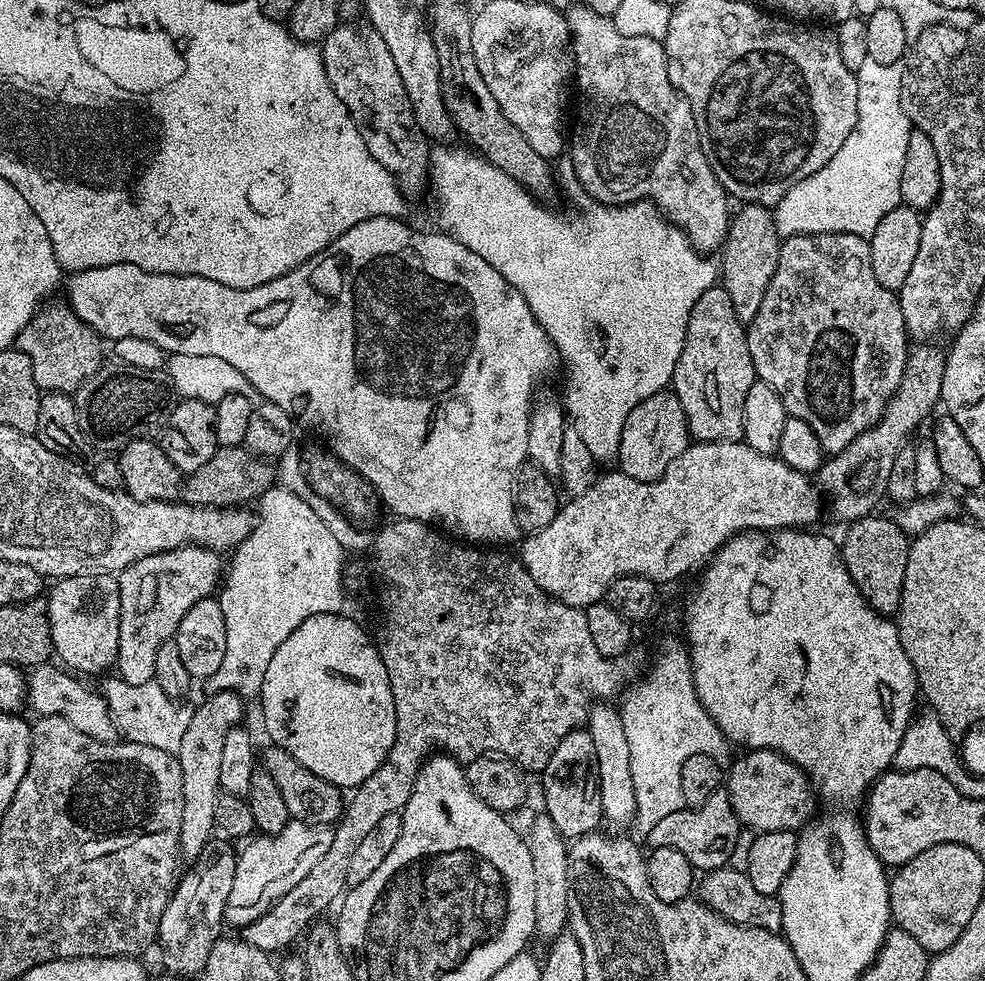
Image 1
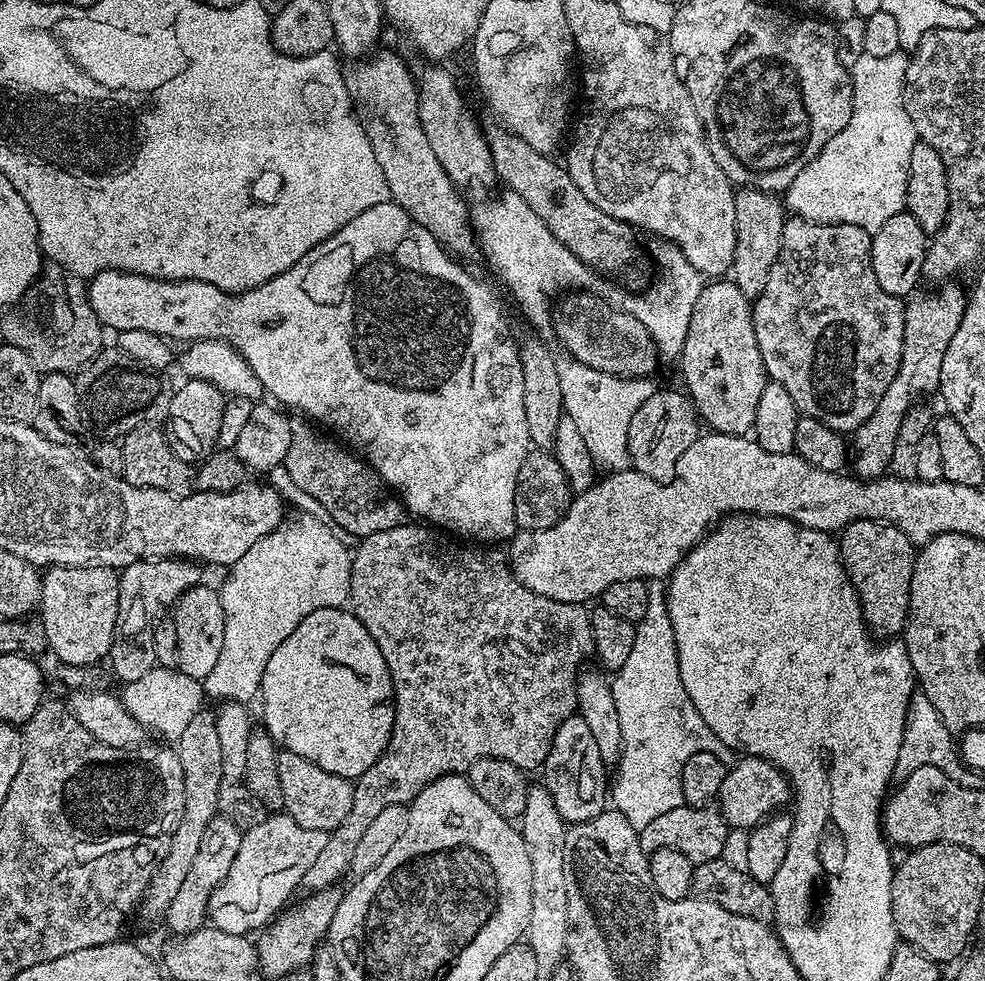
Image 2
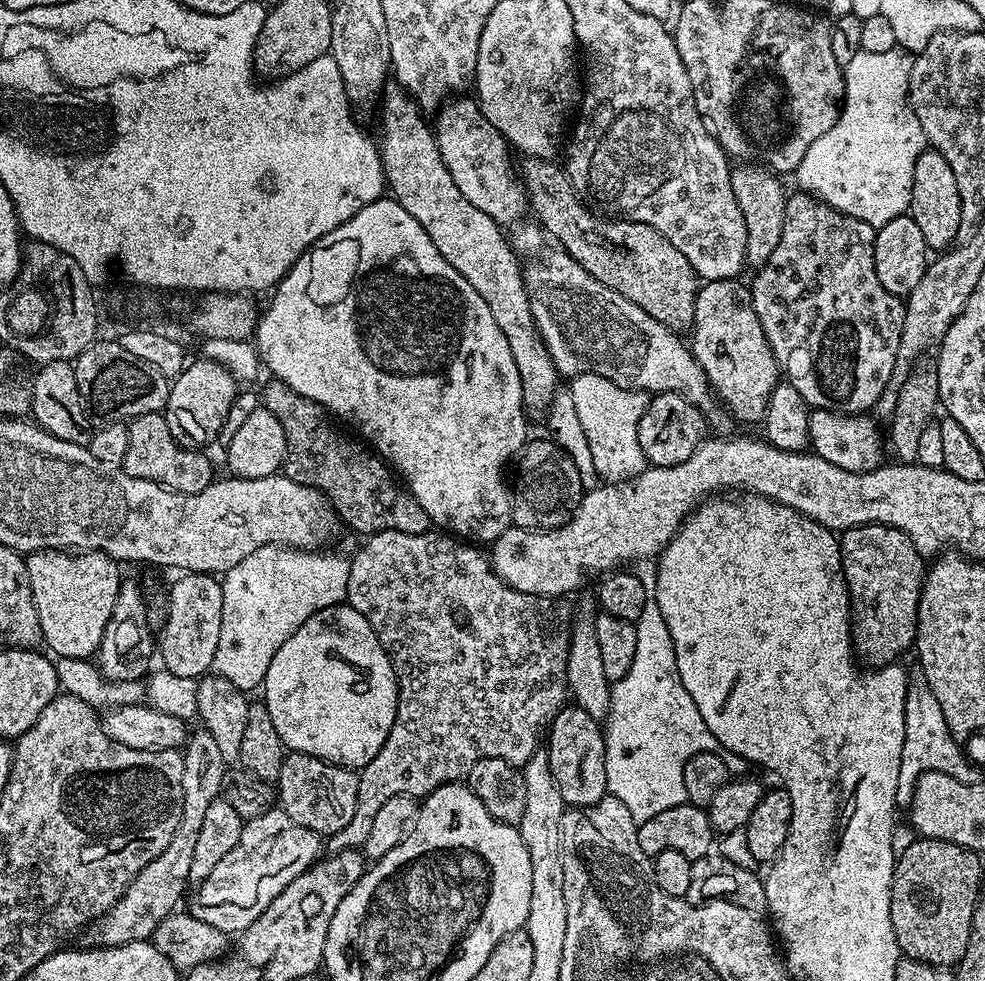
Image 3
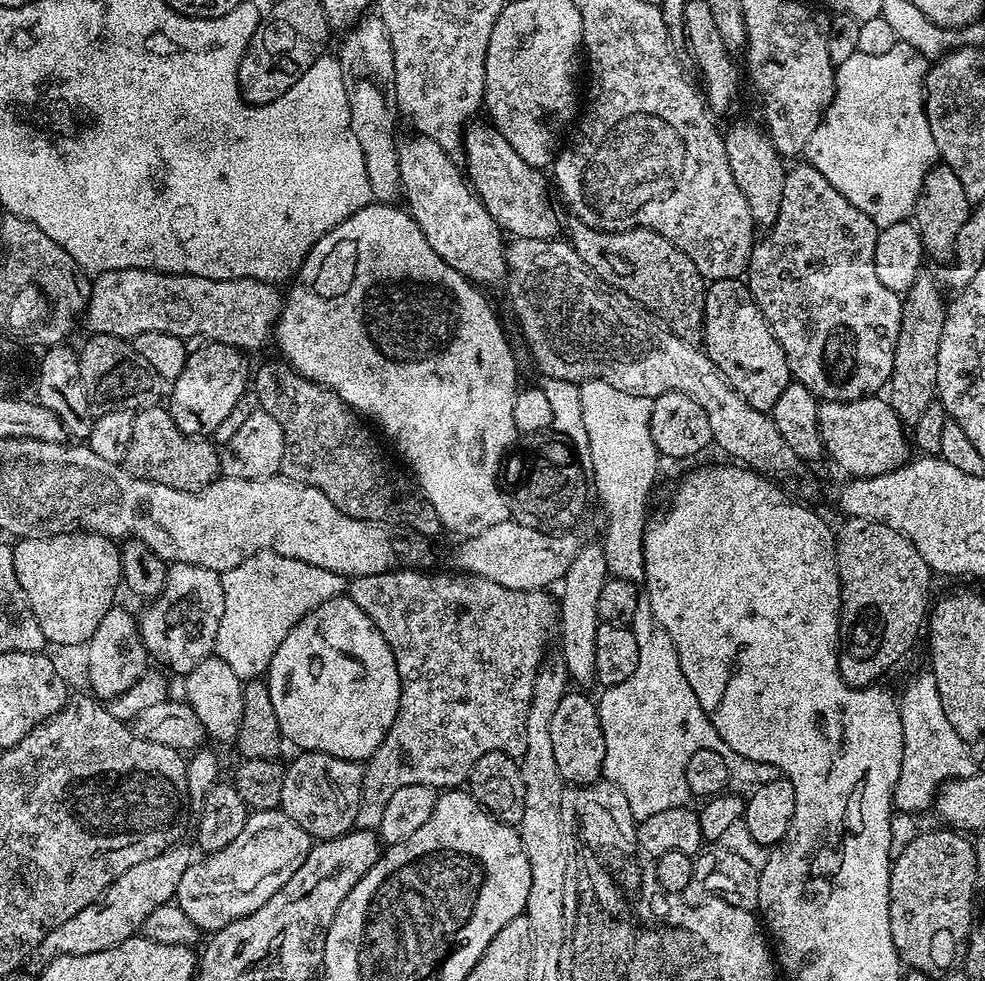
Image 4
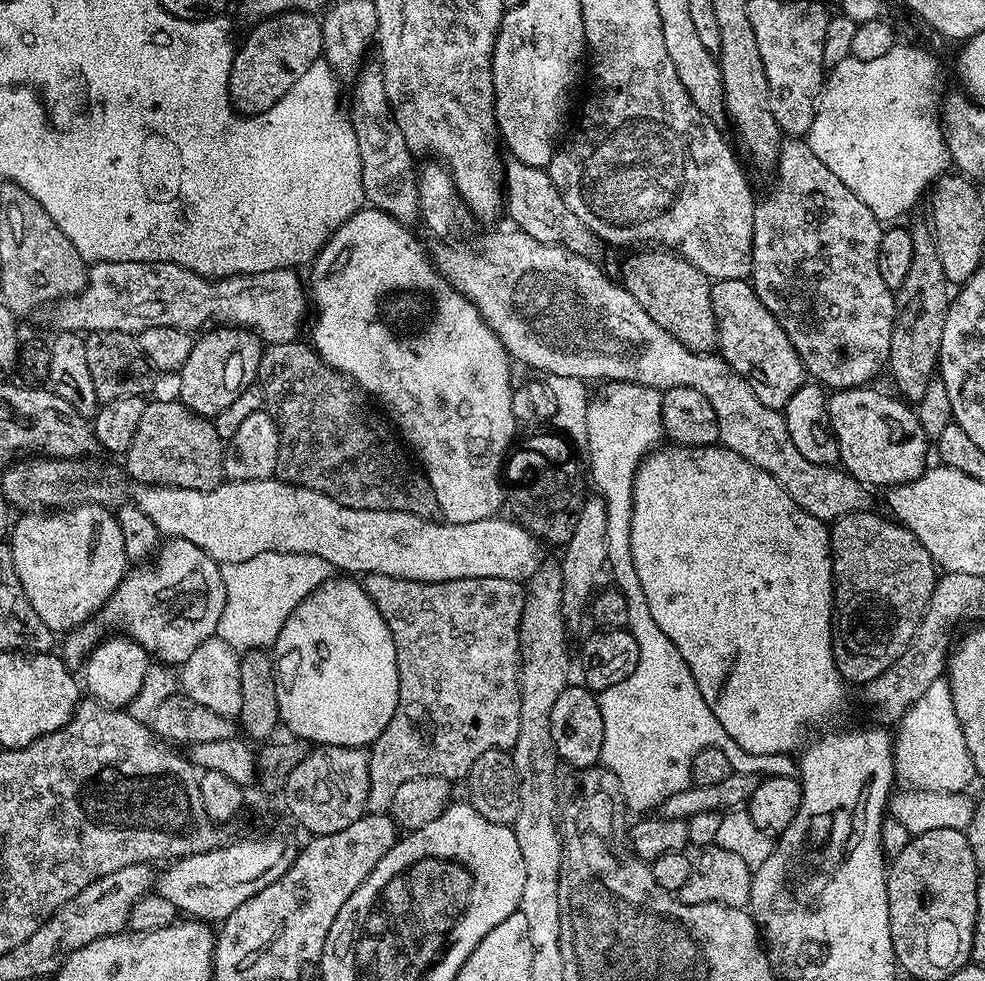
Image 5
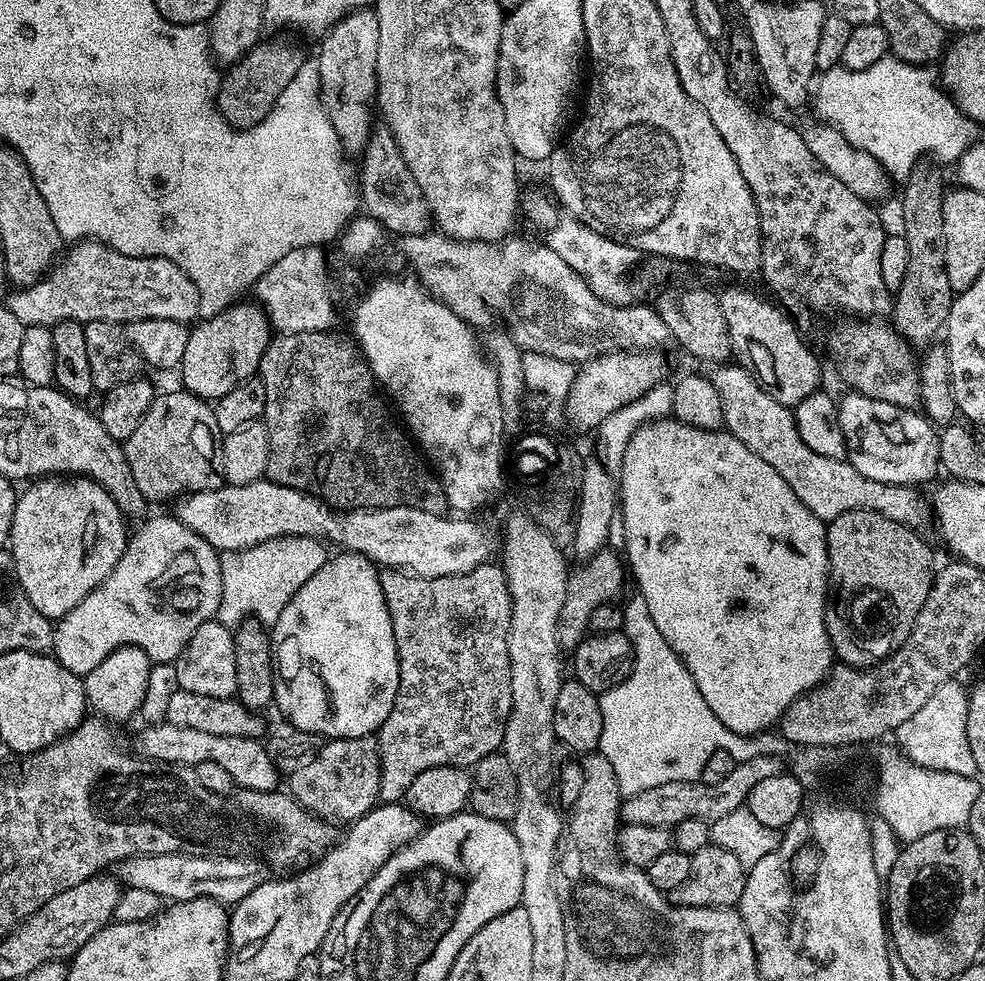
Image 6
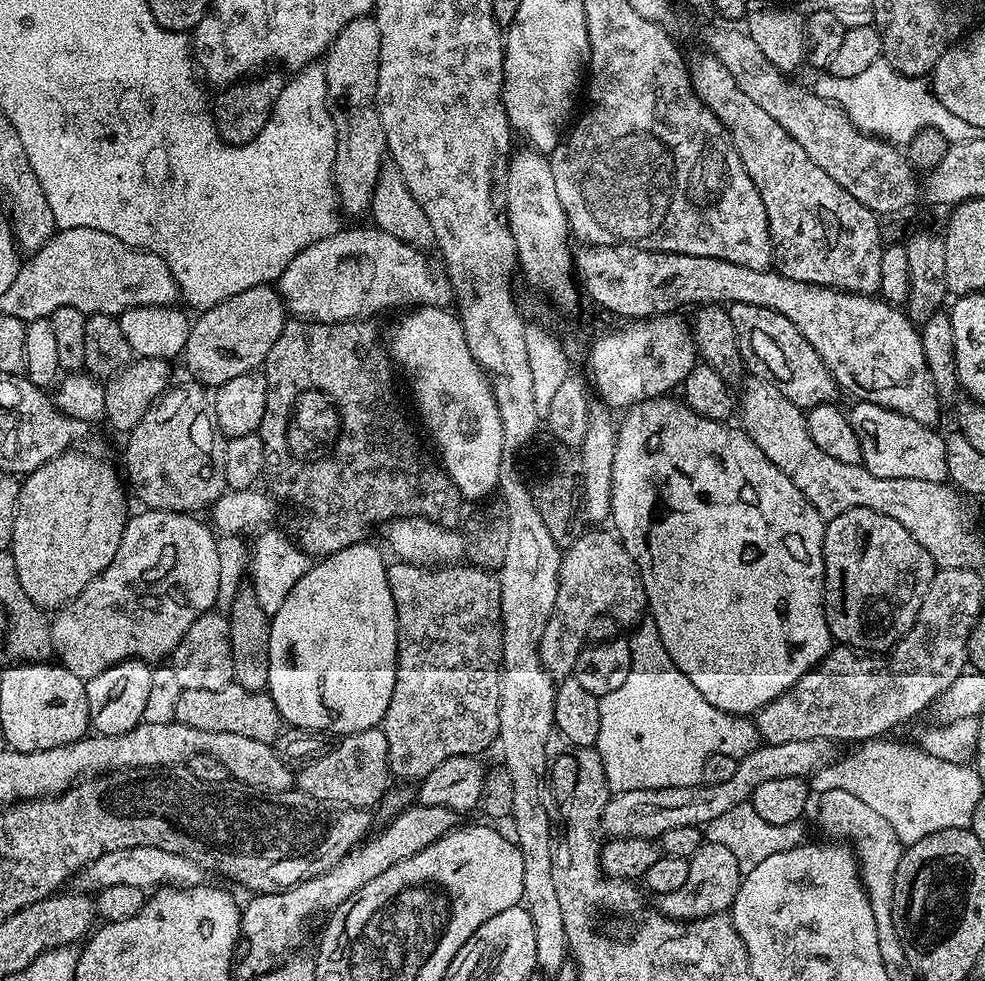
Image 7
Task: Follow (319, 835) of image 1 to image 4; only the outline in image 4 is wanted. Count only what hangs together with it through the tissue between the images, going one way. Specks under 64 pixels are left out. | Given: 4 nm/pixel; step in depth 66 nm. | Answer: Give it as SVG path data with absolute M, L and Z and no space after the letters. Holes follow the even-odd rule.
M279 807L256 810L249 815L242 834L222 850L205 855L204 860L192 862L182 878L174 897L176 903L205 933L230 926L243 916L254 914L258 906L266 906L291 876L306 862L314 841Z

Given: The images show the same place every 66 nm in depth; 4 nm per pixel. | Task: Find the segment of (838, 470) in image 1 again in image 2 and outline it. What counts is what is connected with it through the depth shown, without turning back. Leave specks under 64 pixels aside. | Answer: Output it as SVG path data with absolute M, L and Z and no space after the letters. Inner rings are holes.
M944 282L937 288L940 288L937 292L928 292L925 296L913 295L904 305L904 337L898 374L894 382L886 386L886 394L882 394L874 414L862 422L850 440L850 468L859 479L879 480L888 472L890 454L894 454L894 442L898 438L898 429L902 427L902 418L906 418L913 404L939 389L942 358L946 346L950 346L950 338L954 338L954 330L958 330L958 322L962 322L969 293L965 289L963 292L956 282Z

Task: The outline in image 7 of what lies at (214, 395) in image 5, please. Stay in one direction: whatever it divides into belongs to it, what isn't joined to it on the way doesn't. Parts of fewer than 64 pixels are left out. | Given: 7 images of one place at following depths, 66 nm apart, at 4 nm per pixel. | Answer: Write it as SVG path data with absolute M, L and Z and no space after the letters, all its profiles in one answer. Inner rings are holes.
M259 284L218 302L218 306L199 313L191 321L192 329L182 353L182 361L192 375L189 377L215 390L230 382L230 378L238 378L238 374L257 371L274 342L278 342L285 323L284 299L272 284Z

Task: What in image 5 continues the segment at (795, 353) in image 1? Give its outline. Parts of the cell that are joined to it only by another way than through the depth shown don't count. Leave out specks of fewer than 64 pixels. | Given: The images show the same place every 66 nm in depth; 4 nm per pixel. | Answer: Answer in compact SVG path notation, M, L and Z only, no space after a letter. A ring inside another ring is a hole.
M788 138L781 143L780 157L776 159L774 165L775 172L776 185L773 186L772 193L765 200L761 199L754 210L754 242L750 277L752 289L758 294L762 306L766 306L770 314L774 314L778 326L786 330L786 338L790 338L798 358L802 358L805 373L815 383L828 390L862 388L871 385L875 381L872 379L880 371L885 371L896 317L896 298L893 289L888 288L886 282L882 282L882 274L878 270L878 246L882 242L884 233L882 221L872 213L870 206L866 206L866 202L862 202L862 198L858 198L858 194L854 194L854 190L850 190L850 186L846 186L846 182L842 182L842 178L838 178L838 174L828 169L826 162L822 162L822 158L818 158L818 154L814 154L814 150L810 150L810 146L803 139Z

